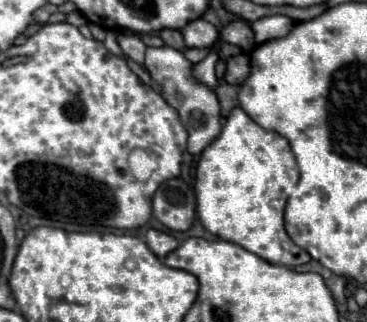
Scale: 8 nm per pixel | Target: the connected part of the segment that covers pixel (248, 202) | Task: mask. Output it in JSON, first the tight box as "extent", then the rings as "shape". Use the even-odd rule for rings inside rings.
{"extent":[197,108,311,264],"shape":[[[233,108],[221,134],[203,150],[197,164],[197,216],[211,234],[239,244],[271,264],[305,264],[311,256],[291,242],[283,226],[285,188],[295,186],[297,180],[299,168],[289,142],[281,134],[261,128],[243,108]]]}

